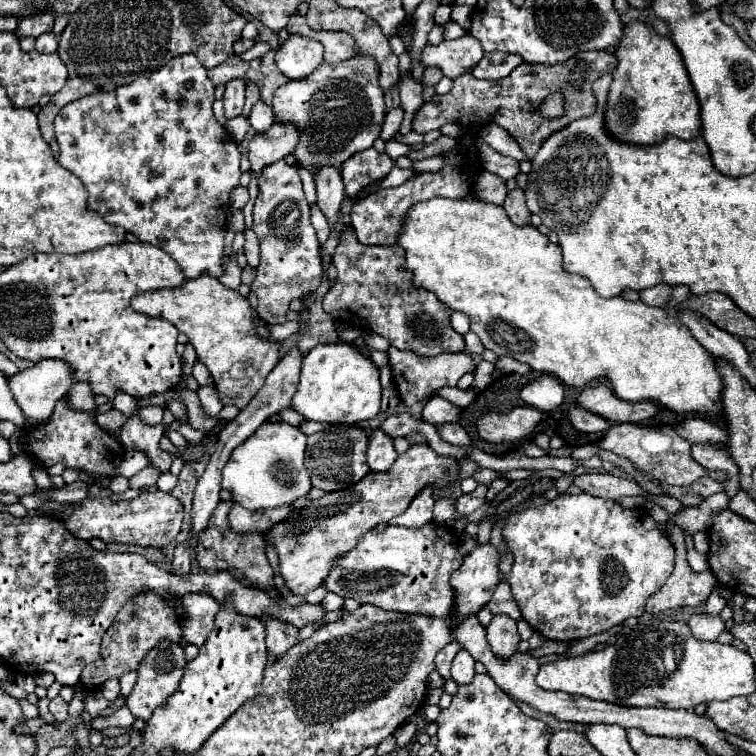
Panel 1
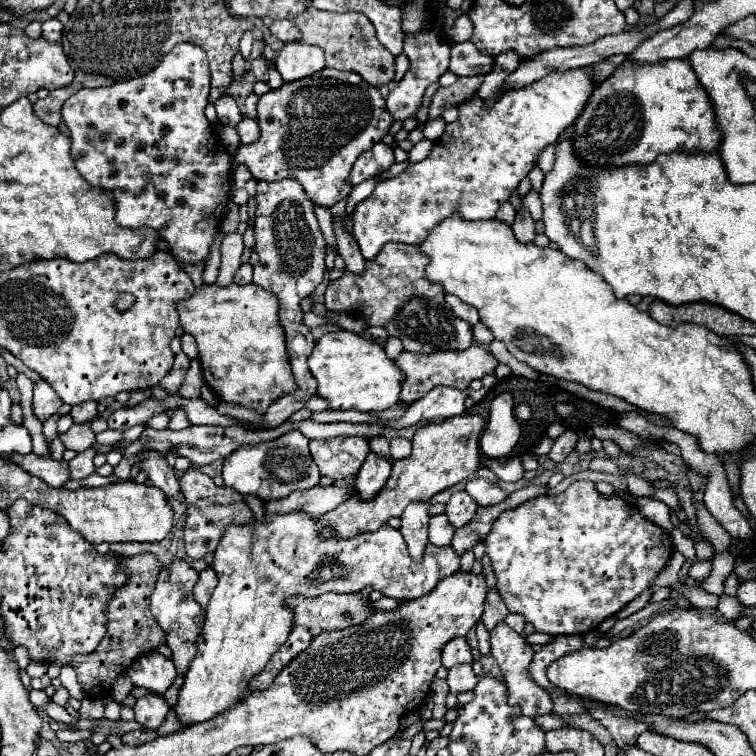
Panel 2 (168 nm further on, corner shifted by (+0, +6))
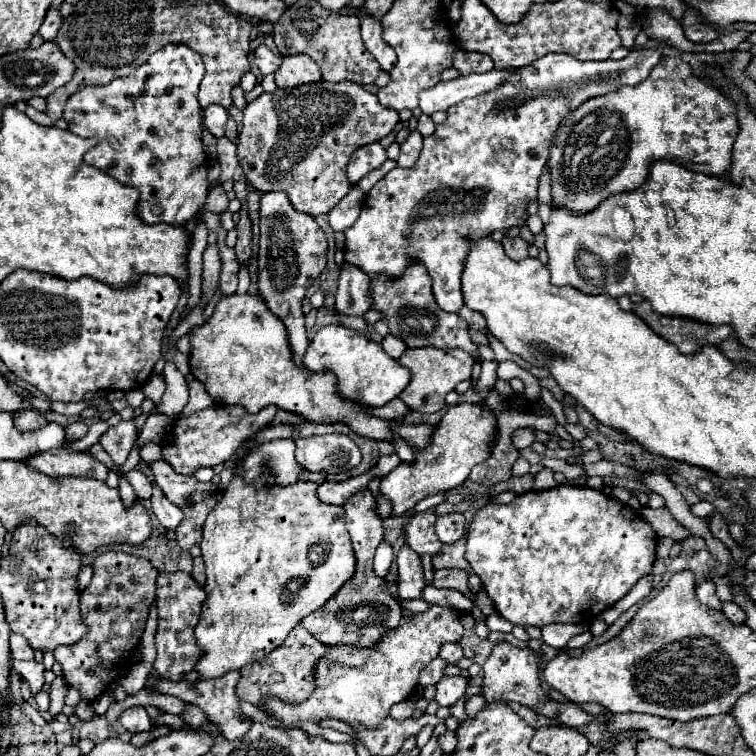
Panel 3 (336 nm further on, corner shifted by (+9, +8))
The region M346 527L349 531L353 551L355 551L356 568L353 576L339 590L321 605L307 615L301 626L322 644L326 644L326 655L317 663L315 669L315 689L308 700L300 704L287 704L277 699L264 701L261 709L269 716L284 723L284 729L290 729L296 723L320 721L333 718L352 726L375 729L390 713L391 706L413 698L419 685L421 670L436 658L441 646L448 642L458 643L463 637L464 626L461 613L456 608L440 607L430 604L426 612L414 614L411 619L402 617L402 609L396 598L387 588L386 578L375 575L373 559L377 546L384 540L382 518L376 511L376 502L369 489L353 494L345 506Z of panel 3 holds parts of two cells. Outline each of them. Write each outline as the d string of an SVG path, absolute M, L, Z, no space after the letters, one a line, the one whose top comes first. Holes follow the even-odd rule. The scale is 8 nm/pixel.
M369 489L357 492L347 500L344 509L346 527L355 551L355 572L321 608L307 615L300 624L326 646L372 648L382 635L398 628L402 609L387 588L386 578L376 576L373 567L377 546L384 540L385 533L374 496Z
M431 603L426 612L416 613L411 619L402 617L398 628L382 635L378 644L372 648L326 646L325 658L317 663L315 689L308 700L304 700L300 704L287 704L281 702L281 700L268 699L264 701L264 707L261 709L269 716L282 721L284 729L290 729L296 723L308 720L319 723L330 718L346 722L352 726L375 729L390 714L391 706L413 698L415 689L419 685L421 670L433 658L437 657L441 646L448 642L458 643L460 641L464 633L464 626L460 616L460 611L454 607L440 607Z

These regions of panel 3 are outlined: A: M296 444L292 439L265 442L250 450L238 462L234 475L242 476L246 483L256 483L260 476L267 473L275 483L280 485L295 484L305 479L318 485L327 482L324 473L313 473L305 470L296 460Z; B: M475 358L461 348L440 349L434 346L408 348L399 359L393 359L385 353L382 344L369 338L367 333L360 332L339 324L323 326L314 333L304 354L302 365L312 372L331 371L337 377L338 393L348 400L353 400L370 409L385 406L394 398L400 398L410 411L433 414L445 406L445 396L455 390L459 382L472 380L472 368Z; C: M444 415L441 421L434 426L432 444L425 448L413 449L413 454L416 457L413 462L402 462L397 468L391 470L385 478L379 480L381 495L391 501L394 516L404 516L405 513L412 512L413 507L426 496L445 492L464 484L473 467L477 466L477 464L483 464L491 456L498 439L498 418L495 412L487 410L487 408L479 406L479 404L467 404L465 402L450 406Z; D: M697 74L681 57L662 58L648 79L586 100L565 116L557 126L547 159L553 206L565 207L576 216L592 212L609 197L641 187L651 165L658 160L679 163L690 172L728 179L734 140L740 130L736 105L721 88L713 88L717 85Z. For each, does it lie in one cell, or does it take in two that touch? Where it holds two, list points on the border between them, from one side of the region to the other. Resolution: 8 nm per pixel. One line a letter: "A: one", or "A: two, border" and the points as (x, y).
A: one
B: two, border (397, 360), (410, 371), (410, 379), (398, 397)
C: one
D: one

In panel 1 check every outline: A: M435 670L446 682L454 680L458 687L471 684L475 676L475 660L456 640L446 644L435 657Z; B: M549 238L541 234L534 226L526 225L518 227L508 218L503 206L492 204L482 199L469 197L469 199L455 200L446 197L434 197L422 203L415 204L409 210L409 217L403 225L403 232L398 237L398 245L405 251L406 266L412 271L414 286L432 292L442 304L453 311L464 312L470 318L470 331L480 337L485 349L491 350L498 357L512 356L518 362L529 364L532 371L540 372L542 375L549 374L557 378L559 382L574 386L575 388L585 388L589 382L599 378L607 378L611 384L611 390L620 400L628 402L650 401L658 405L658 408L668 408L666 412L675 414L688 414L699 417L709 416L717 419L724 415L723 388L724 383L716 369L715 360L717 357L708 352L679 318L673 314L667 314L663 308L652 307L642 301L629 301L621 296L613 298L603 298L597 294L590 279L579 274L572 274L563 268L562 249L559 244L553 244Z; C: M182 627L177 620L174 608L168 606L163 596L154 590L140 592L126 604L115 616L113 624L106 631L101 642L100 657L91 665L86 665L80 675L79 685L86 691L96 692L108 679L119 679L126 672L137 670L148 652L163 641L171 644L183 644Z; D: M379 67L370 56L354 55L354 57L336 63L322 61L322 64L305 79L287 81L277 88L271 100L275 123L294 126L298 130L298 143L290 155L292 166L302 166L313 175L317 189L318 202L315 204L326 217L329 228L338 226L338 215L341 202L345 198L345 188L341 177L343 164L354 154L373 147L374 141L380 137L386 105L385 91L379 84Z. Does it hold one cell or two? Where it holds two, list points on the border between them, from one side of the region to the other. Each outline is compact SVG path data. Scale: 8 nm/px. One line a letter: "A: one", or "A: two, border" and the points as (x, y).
A: two, border (461, 648), (451, 662), (451, 678)
B: one
C: one
D: two, border (340, 171), (333, 166), (324, 166), (313, 175)

